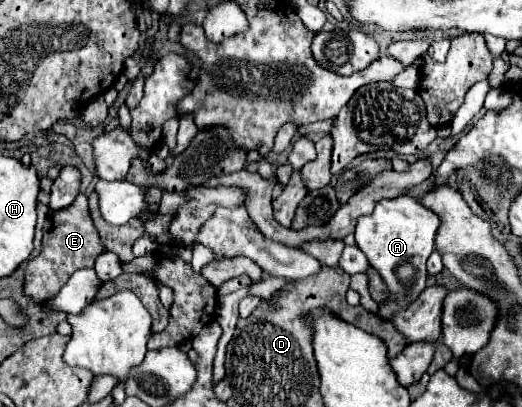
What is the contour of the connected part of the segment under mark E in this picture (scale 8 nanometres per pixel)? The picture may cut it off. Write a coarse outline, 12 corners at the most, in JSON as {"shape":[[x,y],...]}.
{"shape":[[80,193],[44,225],[26,295],[46,301],[106,247]]}

